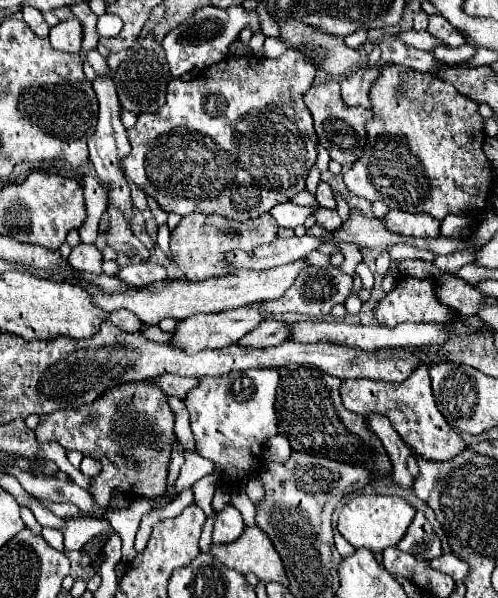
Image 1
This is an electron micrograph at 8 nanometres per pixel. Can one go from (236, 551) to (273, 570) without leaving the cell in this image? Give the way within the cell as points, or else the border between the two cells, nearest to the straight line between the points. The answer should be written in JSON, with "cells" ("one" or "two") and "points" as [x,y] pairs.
{"cells":"one","points":[[257,550]]}

